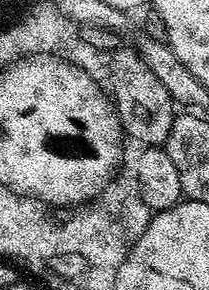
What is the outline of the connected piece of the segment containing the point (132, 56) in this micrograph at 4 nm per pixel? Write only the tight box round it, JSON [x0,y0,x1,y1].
[110,49,174,147]

